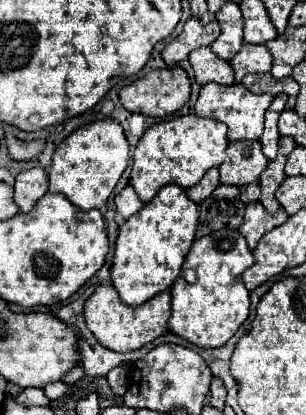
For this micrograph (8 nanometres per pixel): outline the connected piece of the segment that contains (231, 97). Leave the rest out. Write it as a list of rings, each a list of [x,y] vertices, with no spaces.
[[[209,83],[201,87],[199,99],[195,103],[195,113],[199,117],[209,117],[209,119],[217,119],[221,123],[225,123],[229,127],[229,141],[239,141],[239,139],[259,139],[263,133],[263,115],[269,107],[269,103],[273,101],[271,95],[255,95],[249,89],[245,89],[245,85],[217,85],[217,83]]]

